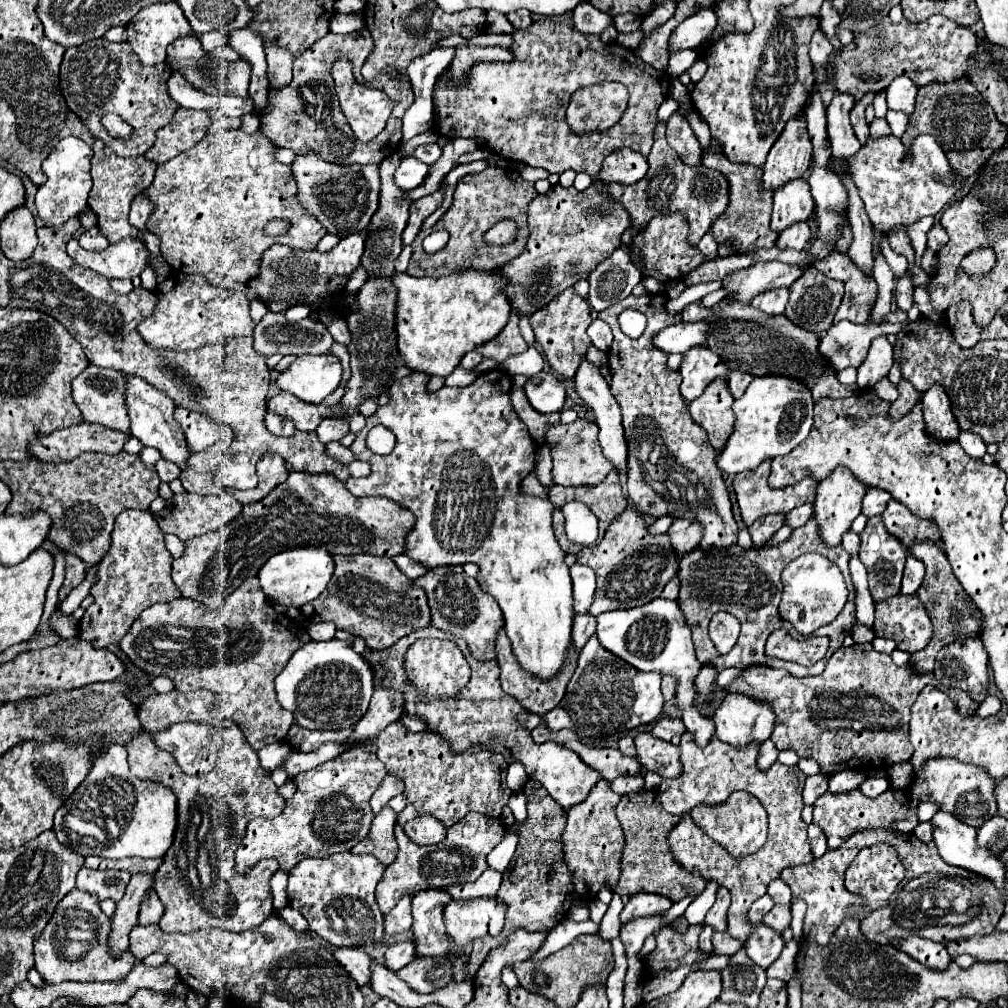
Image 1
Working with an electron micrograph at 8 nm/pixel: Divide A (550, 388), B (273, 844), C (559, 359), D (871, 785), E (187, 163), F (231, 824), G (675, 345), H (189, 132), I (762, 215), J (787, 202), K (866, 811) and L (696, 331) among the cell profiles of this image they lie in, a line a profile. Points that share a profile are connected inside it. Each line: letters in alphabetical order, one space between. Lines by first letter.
A
B
C
D
E
F
G L
H
I
J
K

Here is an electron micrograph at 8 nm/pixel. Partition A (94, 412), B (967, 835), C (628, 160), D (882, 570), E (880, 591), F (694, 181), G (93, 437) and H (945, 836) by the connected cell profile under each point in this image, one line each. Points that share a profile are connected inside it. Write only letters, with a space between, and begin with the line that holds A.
A
B H
C
D E
F
G

